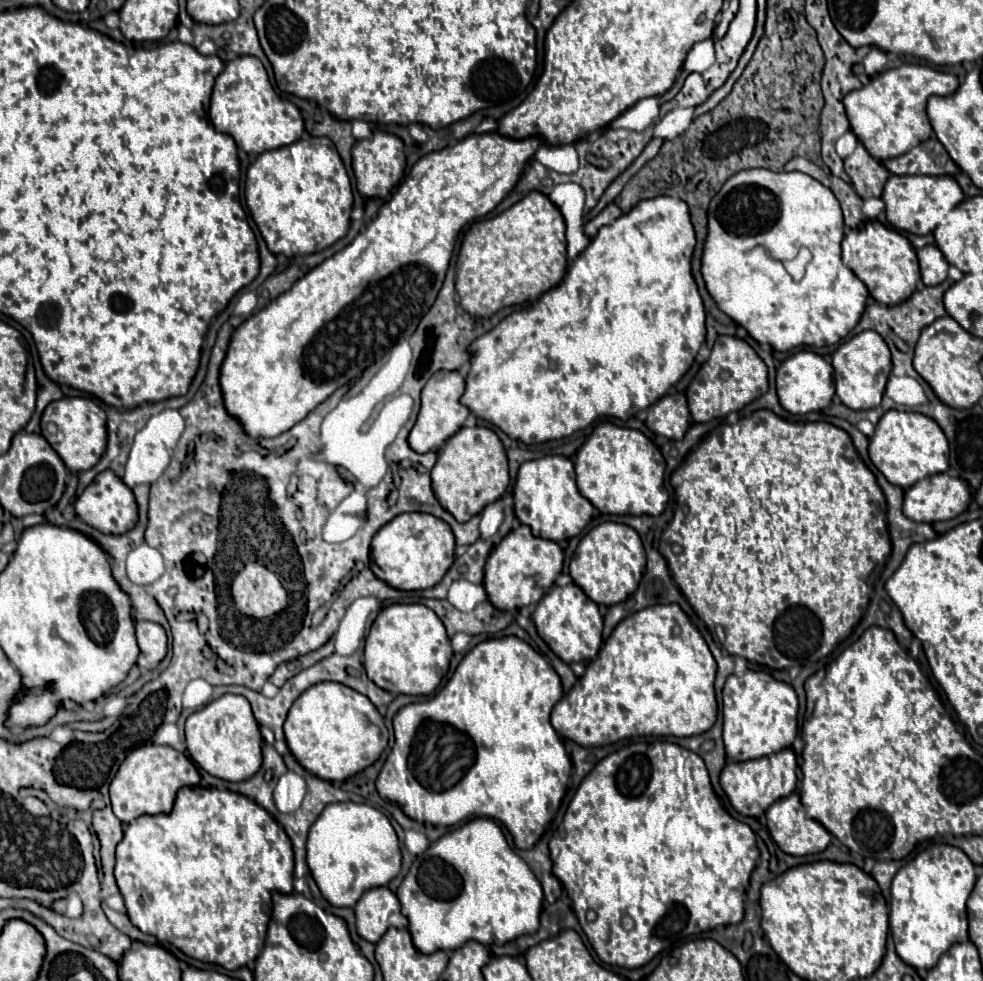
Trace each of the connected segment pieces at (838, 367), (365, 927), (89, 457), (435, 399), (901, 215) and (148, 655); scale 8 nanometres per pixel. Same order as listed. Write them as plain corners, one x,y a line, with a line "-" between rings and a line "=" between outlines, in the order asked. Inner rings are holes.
862,331
852,339
848,339
846,343
842,343
832,355
832,367
834,367
836,395
842,399
846,407
872,409
880,405
888,375
892,371
892,361
886,341
876,331
=
388,887
368,889
356,903
354,913
358,935
370,943
378,943
388,927
408,927
408,919
400,913
398,897
=
64,397
52,401
42,413
42,435
70,471
92,469
106,449
106,413
88,397
=
442,369
440,373
436,373
436,377
430,377
426,387
422,389
422,407
418,413
418,421
408,437
408,443
414,451
426,453
440,449
444,441
464,425
466,417
470,415
470,409
460,403
462,395
464,395
464,375
458,369
454,371
=
890,175
882,201
886,203
886,219
892,227
916,235
932,233
938,223
964,199
964,193
952,175
=
136,621
136,641
140,647
138,667
154,669
166,655
166,633
158,623

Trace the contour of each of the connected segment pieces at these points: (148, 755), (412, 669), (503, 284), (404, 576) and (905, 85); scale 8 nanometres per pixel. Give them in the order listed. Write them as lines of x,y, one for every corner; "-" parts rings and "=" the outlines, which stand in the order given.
144,745
128,753
122,761
116,777
110,785
110,801
114,815
122,823
130,823
140,815
168,813
174,805
174,797
180,787
200,785
200,773
196,765
182,753
168,745
=
392,603
384,607
370,627
364,645
368,677
392,695
430,695
448,673
452,657
450,639
432,609
418,603
=
530,191
504,213
470,225
458,253
456,293
464,311
474,317
490,317
502,307
536,301
562,281
564,271
564,217
544,193
=
400,513
374,535
370,569
376,577
386,581
394,589
428,589
440,583
450,565
454,563
454,549
456,539
446,521
428,513
=
904,63
896,69
884,71
870,79
862,89
854,89
844,97
850,129
868,149
868,153
880,161
898,157
910,151
914,145
926,141
932,135
930,121
926,117
926,101
930,95
950,95
958,89
958,77
952,73
936,71
928,65

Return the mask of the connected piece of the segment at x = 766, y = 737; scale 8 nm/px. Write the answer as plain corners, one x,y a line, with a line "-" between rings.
748,669
744,675
730,675
722,689
724,703
724,745
728,761
758,759
786,749
798,731
798,697
792,685
774,679
764,671

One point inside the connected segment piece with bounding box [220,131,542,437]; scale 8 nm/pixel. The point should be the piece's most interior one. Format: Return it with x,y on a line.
341,317

